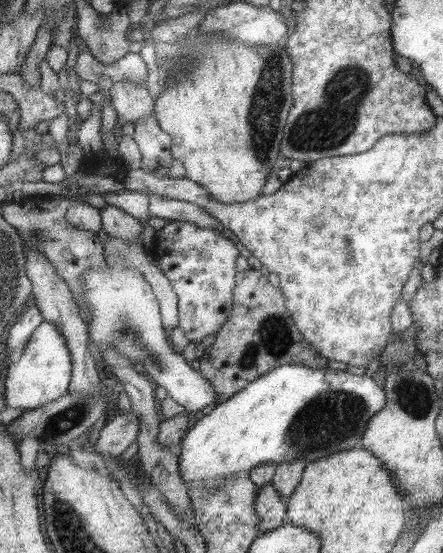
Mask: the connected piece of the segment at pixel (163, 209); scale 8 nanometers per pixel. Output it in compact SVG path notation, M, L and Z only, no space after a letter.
M148 196L148 211L151 217L166 218L174 221L195 223L198 227L211 227L218 231L227 232L219 220L209 216L203 208L178 200L169 199L163 196Z

